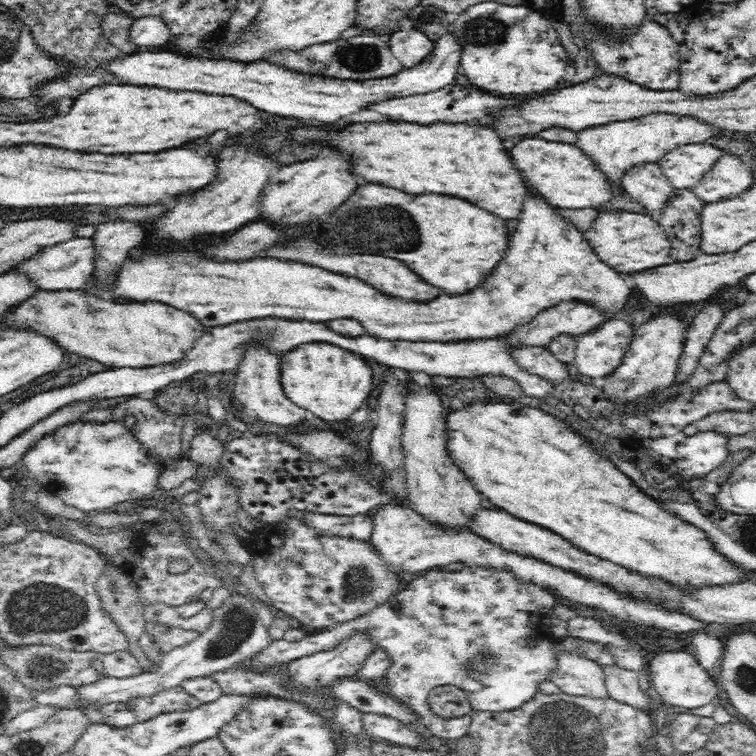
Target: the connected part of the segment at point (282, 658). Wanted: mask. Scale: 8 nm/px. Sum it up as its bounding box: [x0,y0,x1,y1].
[252,565,582,738]

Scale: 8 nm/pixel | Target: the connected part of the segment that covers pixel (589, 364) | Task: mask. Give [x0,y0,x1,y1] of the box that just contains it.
[574,318,634,380]

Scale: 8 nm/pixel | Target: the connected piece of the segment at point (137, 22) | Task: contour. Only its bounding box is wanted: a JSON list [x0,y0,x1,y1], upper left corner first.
[130,14,172,46]

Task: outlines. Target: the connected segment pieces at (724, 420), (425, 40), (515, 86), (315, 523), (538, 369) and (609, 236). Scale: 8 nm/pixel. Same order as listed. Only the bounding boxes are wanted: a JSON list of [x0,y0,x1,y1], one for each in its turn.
[[683,410,754,437],[387,28,433,68],[451,2,567,94],[302,510,373,541],[510,347,568,382],[586,212,670,272]]

